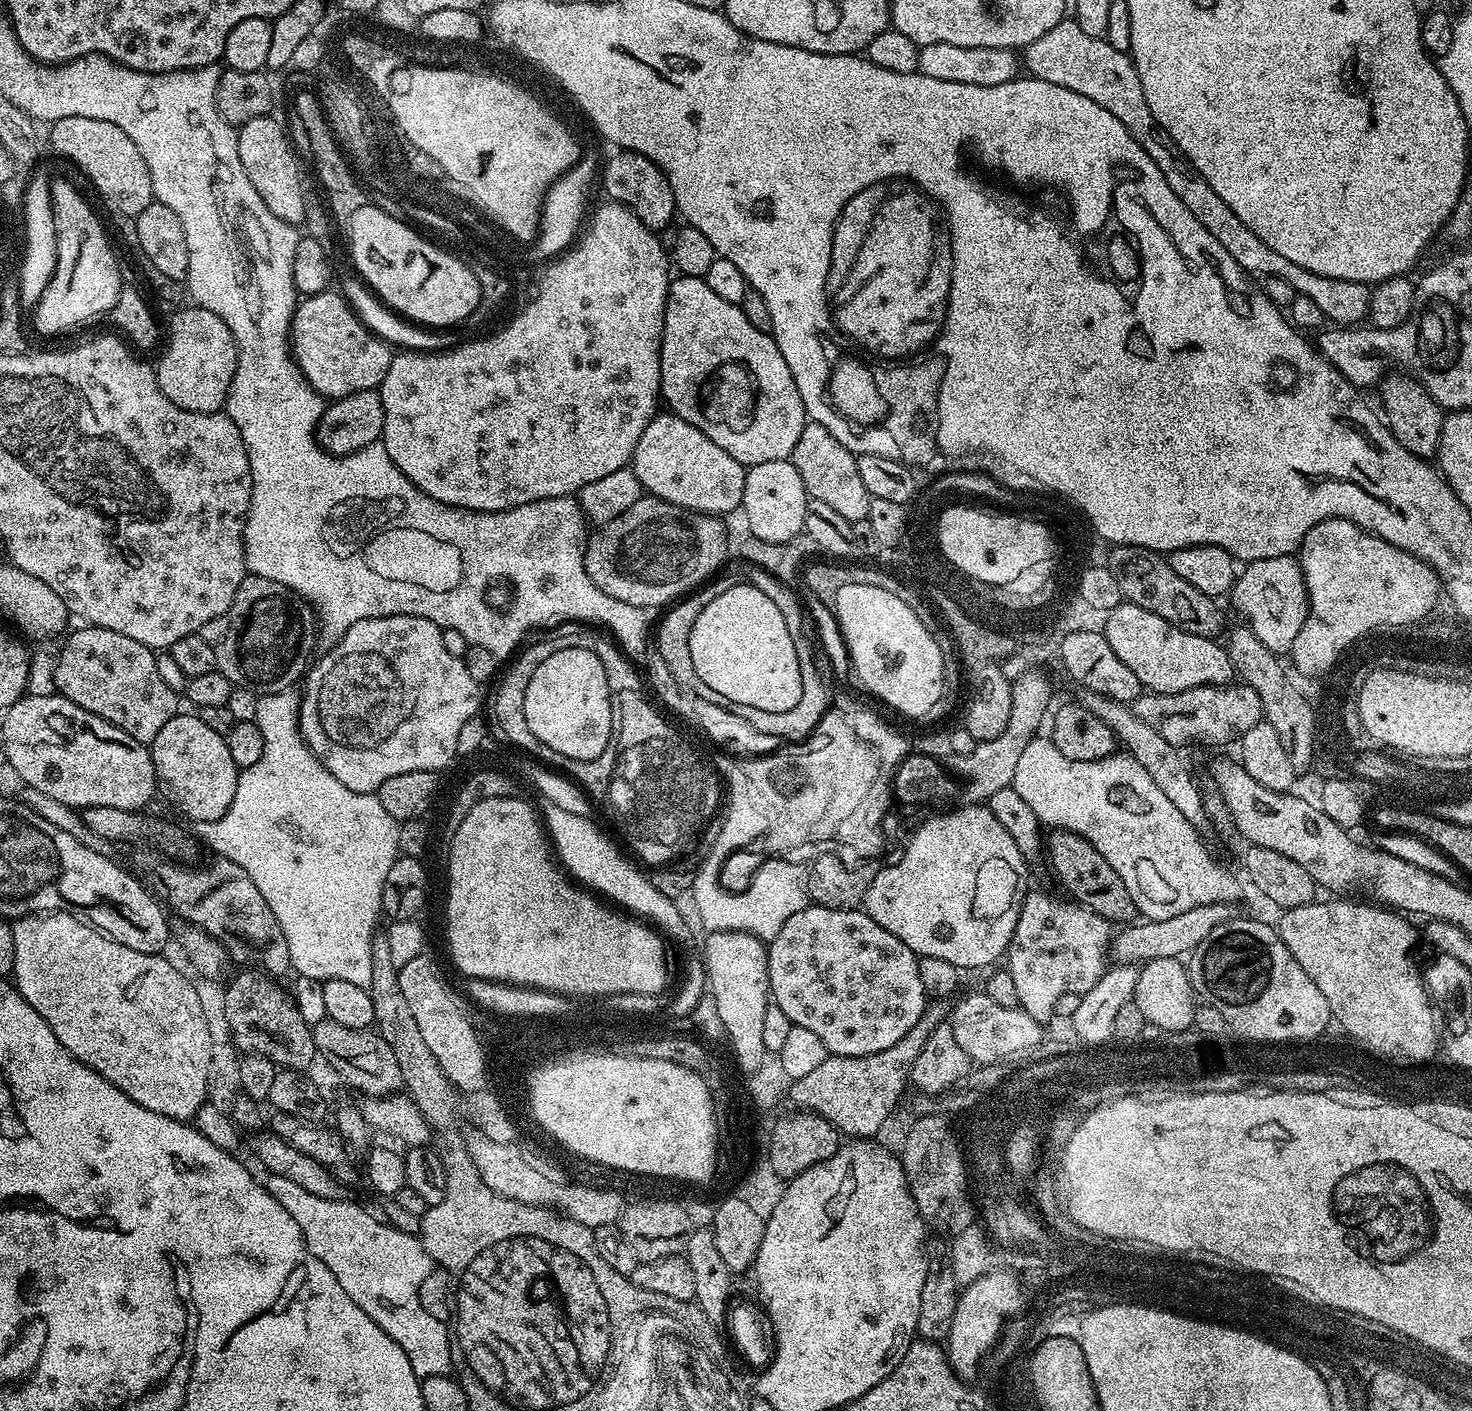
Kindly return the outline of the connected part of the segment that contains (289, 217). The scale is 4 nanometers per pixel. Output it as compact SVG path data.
M269 114L250 118L250 122L239 125L236 134L238 158L242 158L246 178L250 178L254 190L258 190L258 198L266 202L266 210L270 210L274 218L282 218L282 222L300 226L308 212L308 204L304 201L304 184L300 181L300 164L292 153L292 144L283 126L274 117Z

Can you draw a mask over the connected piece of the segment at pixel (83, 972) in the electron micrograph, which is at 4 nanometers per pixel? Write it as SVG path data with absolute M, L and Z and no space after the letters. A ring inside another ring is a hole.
M50 912L22 916L11 921L14 934L12 976L16 989L46 1018L54 1038L78 1062L90 1066L106 1082L118 1086L122 1094L134 1098L138 1106L154 1110L166 1118L185 1122L206 1104L208 1099L210 1050L214 1043L208 1029L208 1016L196 988L160 954L146 954L122 946L105 936L87 920L70 912Z

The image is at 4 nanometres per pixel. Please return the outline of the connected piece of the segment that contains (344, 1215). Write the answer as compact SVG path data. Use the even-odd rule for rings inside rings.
M269 1175L266 1187L270 1195L286 1206L290 1218L298 1222L298 1230L302 1230L302 1238L306 1238L314 1258L323 1262L356 1305L406 1350L414 1374L421 1378L449 1375L453 1371L449 1325L430 1318L420 1301L420 1287L434 1261L419 1235L411 1236L389 1226L379 1215L371 1216L348 1198L318 1198L318 1194L302 1190L290 1178Z

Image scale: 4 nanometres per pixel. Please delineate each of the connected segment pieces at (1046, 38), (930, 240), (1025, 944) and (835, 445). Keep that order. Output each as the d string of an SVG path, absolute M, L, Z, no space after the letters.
M1071 18L1061 20L1054 30L1046 30L1042 38L1030 42L1028 47L1022 52L1022 68L1033 80L1042 82L1054 82L1054 86L1066 86L1078 94L1086 94L1098 106L1110 110L1122 126L1150 154L1150 158L1162 170L1162 178L1166 178L1166 183L1174 194L1178 194L1178 199L1218 238L1218 242L1238 262L1238 266L1243 272L1247 272L1256 278L1265 276L1277 276L1282 278L1290 286L1294 286L1297 296L1311 298L1322 310L1325 321L1336 326L1356 326L1360 319L1368 316L1368 305L1370 303L1369 285L1350 282L1349 280L1339 280L1338 278L1326 278L1322 274L1314 274L1314 270L1305 270L1303 266L1298 266L1295 262L1289 262L1282 254L1274 254L1250 226L1245 226L1230 206L1210 190L1208 183L1201 178L1198 170L1178 150L1178 146L1170 138L1166 130L1150 114L1150 106L1146 106L1146 94L1142 94L1142 82L1138 82L1138 70L1134 66L1131 55L1122 50L1114 50L1110 42L1099 36L1085 34L1082 26L1078 26Z
M920 190L912 192L900 192L897 196L889 195L882 203L866 238L862 242L862 250L858 250L858 258L852 268L847 269L844 285L834 292L834 319L837 328L853 345L861 344L868 352L873 352L873 357L883 358L888 362L900 362L905 358L915 357L923 353L924 349L931 345L932 341L940 335L944 326L944 316L948 313L948 299L950 298L950 278L952 277L952 239L948 237L948 226L942 209L931 195Z
M1029 891L1022 902L1018 926L1014 926L1012 941L1008 944L1006 953L1006 971L1014 978L1014 986L1020 999L1019 1007L1041 1022L1053 1019L1056 1003L1058 998L1062 998L1062 994L1088 992L1094 986L1094 982L1102 978L1104 969L1110 964L1114 926L1083 904L1077 904L1068 898L1063 899L1059 900L1048 892Z
M815 422L805 423L802 435L794 445L791 462L794 470L802 477L802 486L806 486L806 494L816 504L830 506L842 518L850 521L868 518L872 495L866 490L862 477L858 474L857 453L852 452L826 426Z

